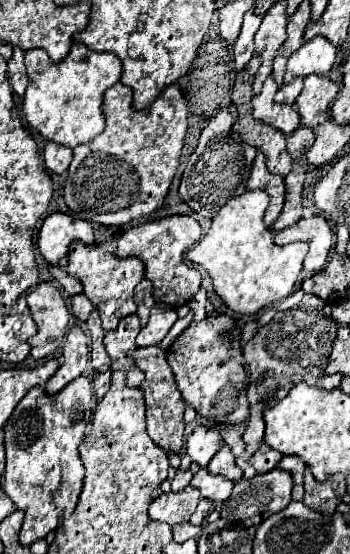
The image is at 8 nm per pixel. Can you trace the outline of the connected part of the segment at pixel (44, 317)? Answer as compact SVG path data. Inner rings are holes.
M40 281L26 295L30 313L38 325L38 333L32 337L32 357L44 359L52 355L64 341L70 313L62 293L50 283Z

